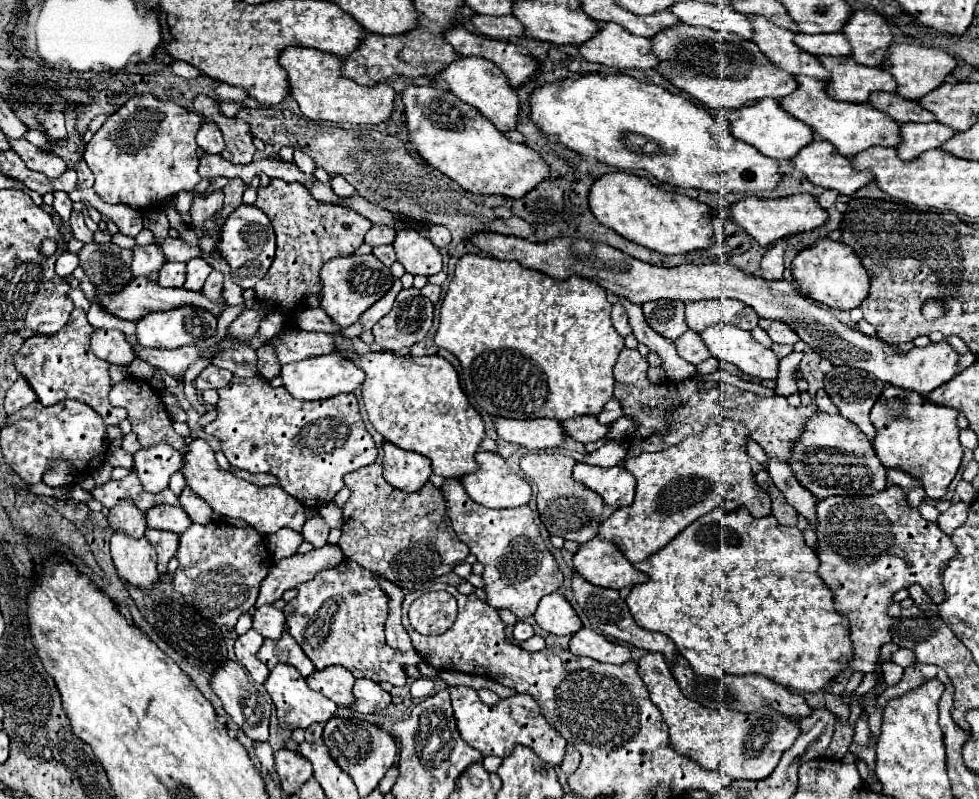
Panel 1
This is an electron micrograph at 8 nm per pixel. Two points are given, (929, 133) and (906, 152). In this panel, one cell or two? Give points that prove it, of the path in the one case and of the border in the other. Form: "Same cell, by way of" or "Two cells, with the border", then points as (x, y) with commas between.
Same cell, by way of (921, 143)

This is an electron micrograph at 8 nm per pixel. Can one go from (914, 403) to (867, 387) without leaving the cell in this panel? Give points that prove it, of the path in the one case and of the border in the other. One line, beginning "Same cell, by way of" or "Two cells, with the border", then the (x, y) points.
Two cells, with the border (871, 439), (875, 436), (875, 428), (869, 419), (869, 413), (874, 407), (874, 402), (878, 401), (886, 384)

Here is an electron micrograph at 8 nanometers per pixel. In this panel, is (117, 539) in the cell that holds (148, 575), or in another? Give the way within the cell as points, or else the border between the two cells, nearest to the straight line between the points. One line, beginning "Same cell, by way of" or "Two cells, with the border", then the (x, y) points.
Same cell, by way of (133, 576)

